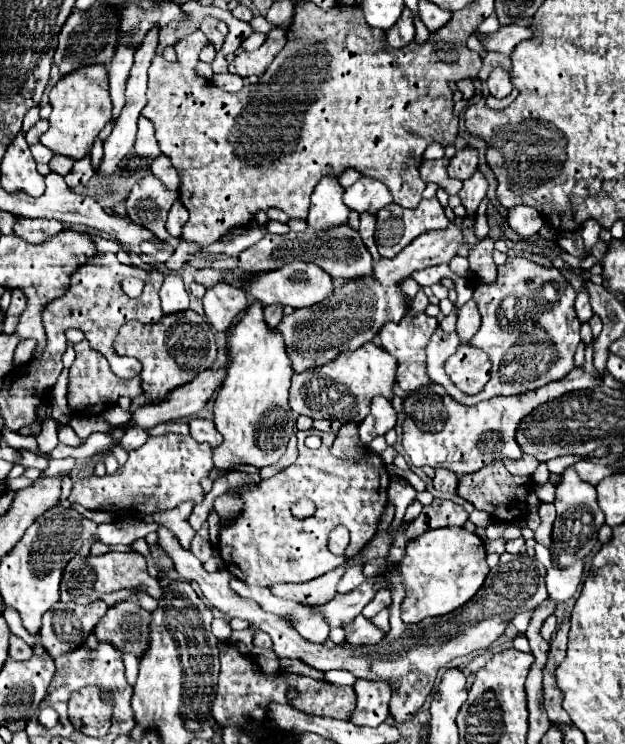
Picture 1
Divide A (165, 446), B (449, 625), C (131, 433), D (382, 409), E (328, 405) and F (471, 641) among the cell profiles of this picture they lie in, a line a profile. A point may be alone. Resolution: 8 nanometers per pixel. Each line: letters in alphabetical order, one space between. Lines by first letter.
A
B F
C
D
E

